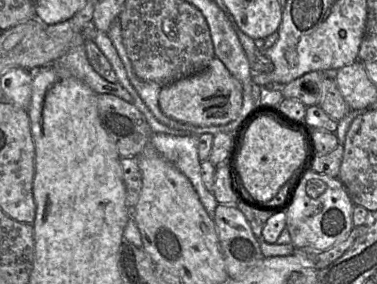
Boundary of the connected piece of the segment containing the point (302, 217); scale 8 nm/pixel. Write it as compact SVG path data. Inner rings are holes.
M308 172L297 189L295 198L285 211L286 229L294 247L324 251L345 240L353 229L353 202L337 177Z

